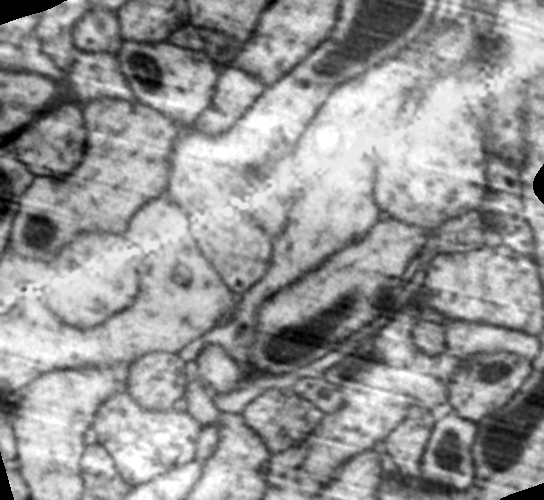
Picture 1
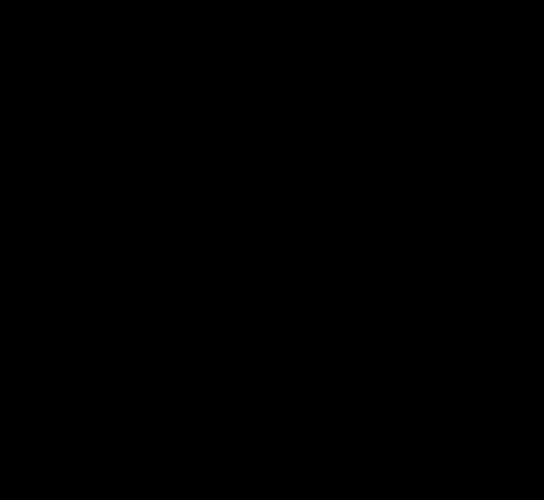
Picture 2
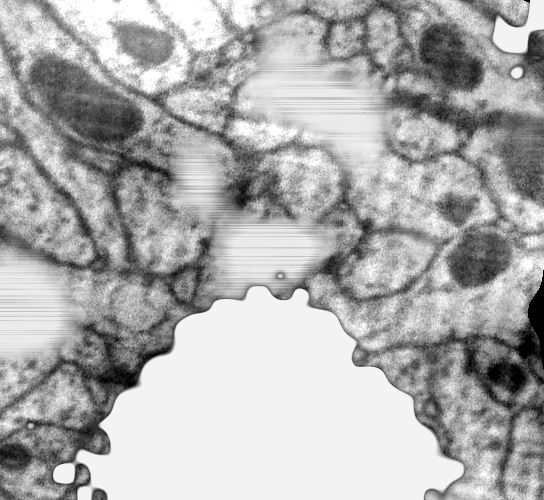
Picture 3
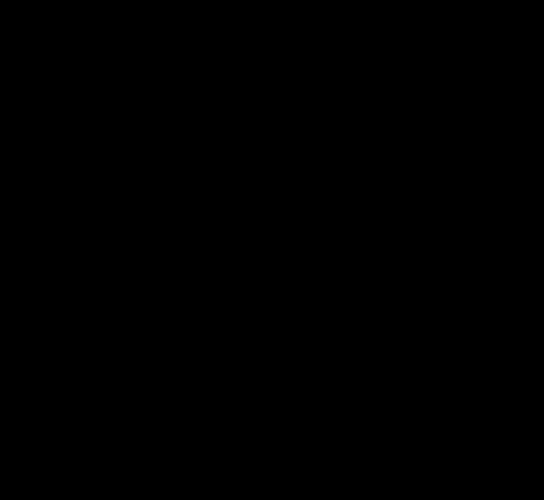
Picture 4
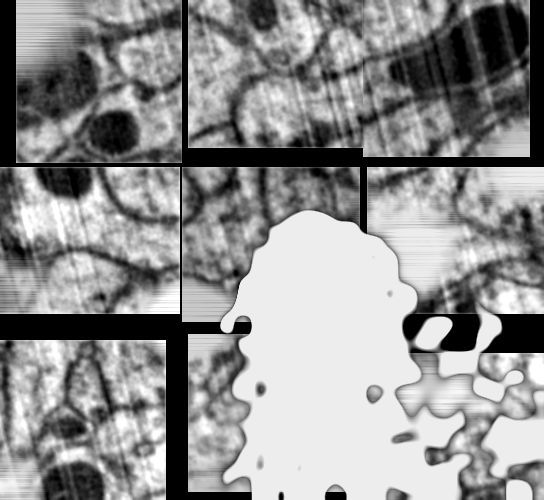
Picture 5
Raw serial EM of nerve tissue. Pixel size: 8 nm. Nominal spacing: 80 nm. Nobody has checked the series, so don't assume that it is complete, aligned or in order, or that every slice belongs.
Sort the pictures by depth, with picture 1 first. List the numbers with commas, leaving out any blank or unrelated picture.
1, 5, 3

